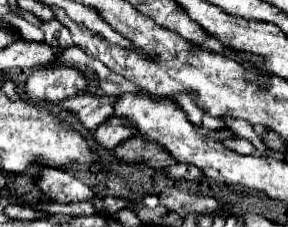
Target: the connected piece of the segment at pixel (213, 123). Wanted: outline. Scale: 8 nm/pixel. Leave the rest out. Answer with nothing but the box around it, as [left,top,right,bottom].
[202,110,226,132]

